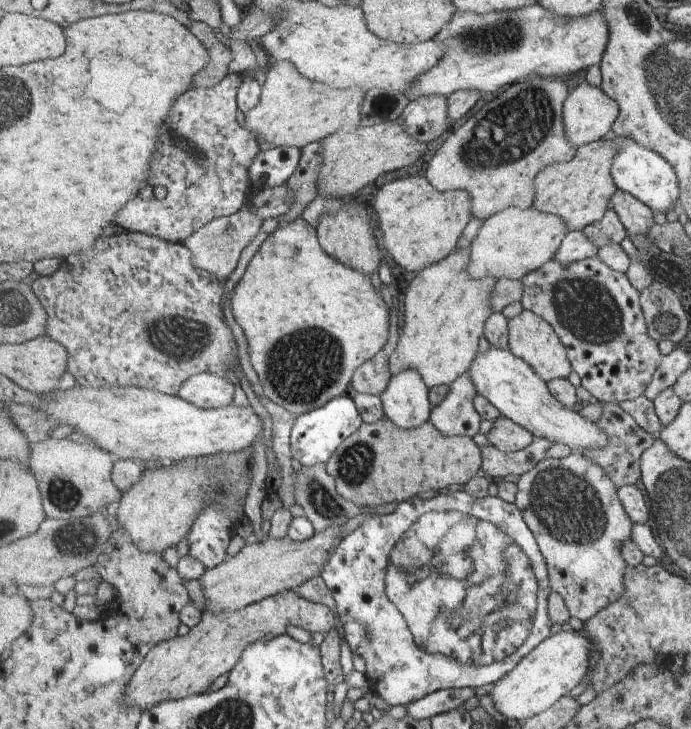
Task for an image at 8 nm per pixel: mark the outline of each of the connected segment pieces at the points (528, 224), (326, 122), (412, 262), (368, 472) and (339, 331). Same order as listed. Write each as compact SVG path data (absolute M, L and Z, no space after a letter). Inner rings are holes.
M507 208L497 216L489 218L481 228L479 236L470 243L471 262L467 266L467 272L473 280L483 280L487 276L498 280L522 280L531 272L542 268L543 264L554 260L565 236L570 232L561 216L539 212L537 208Z
M289 60L276 62L266 74L259 104L244 114L243 127L255 136L260 147L261 142L267 142L273 144L273 149L285 146L302 150L337 133L339 128L360 127L366 92L363 88L339 89L311 82Z
M426 176L396 179L378 190L371 213L383 237L383 248L407 272L421 272L457 249L467 224L473 218L467 190L439 191Z
M389 418L373 424L364 424L355 435L349 435L338 451L326 463L329 476L335 478L336 490L345 500L357 506L380 506L391 502L407 501L413 497L426 497L443 493L449 486L467 484L482 470L482 449L469 436L443 436L429 420L419 428L397 428Z
M303 218L282 222L266 238L235 286L231 312L244 332L251 364L265 394L296 416L346 395L355 372L378 356L391 339L391 308L371 278L329 256L319 244L317 229Z

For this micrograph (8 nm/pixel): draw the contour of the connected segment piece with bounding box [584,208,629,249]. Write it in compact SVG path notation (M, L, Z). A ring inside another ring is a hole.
M613 208L607 210L607 215L601 221L589 225L584 231L589 240L600 249L609 244L621 244L629 236L626 227L623 226L623 222Z

